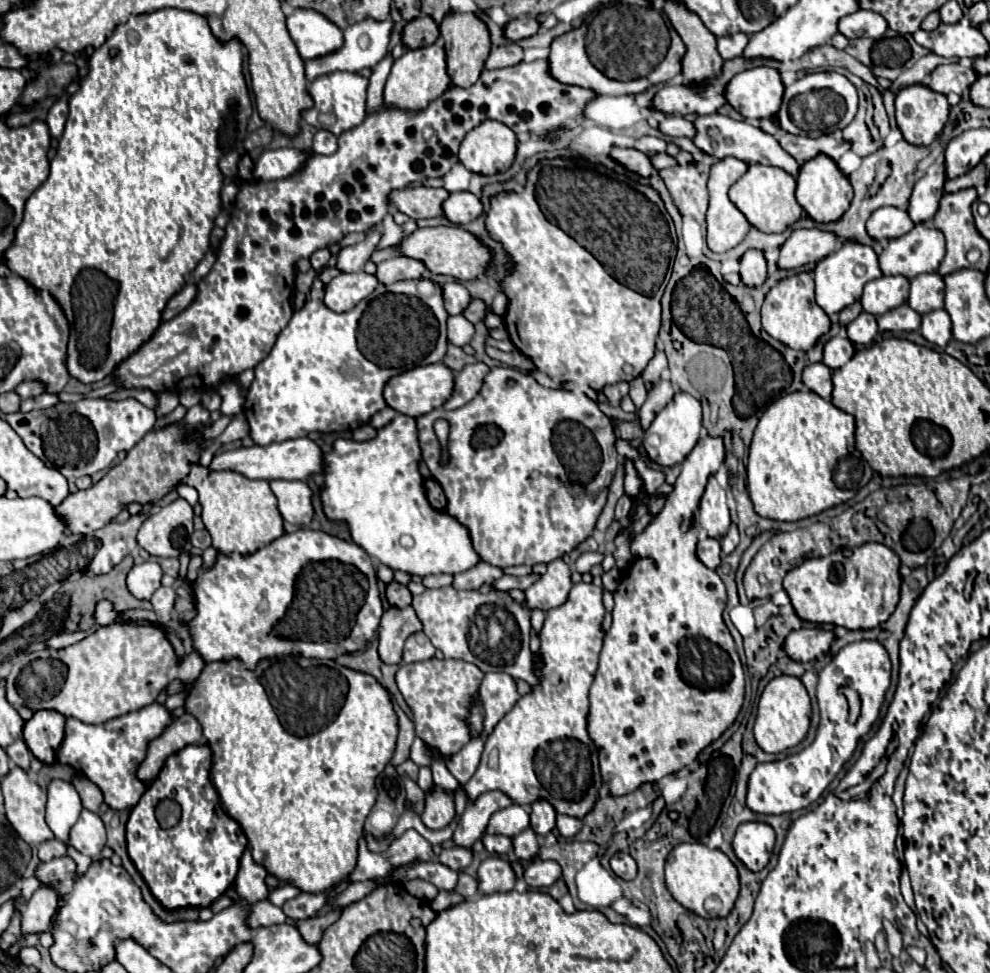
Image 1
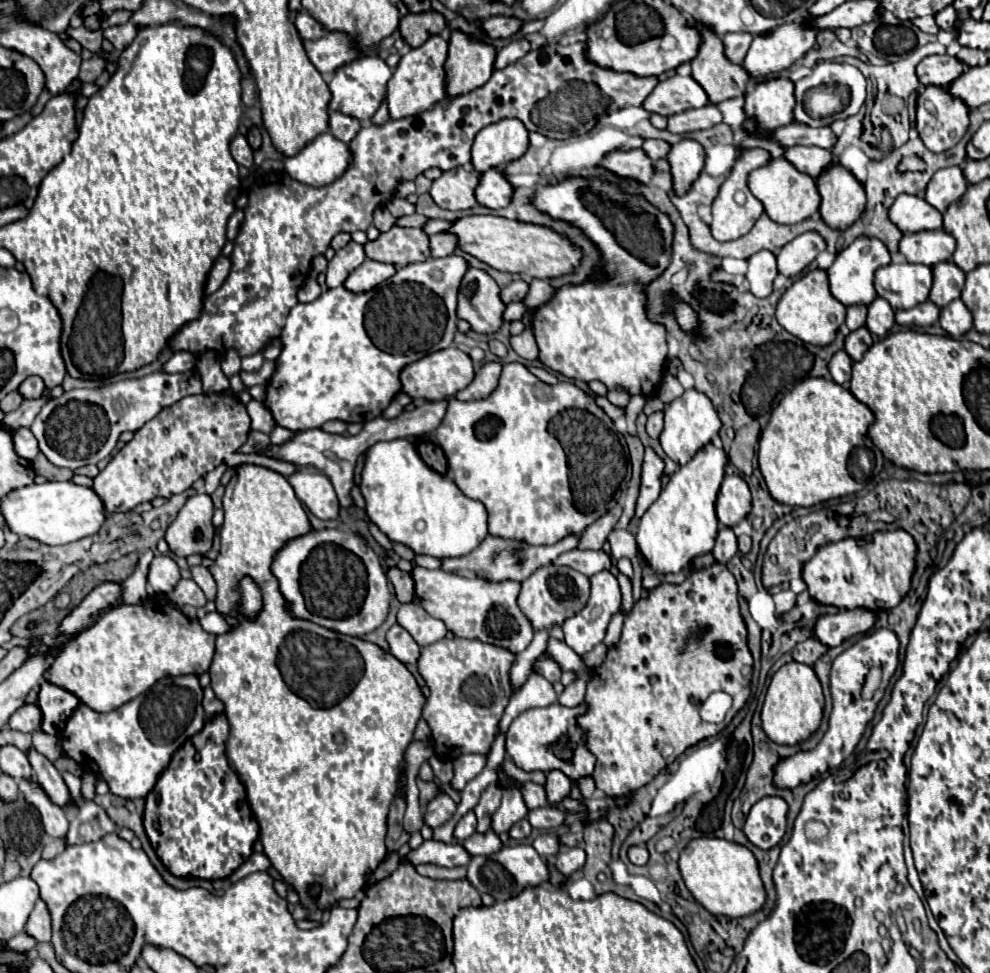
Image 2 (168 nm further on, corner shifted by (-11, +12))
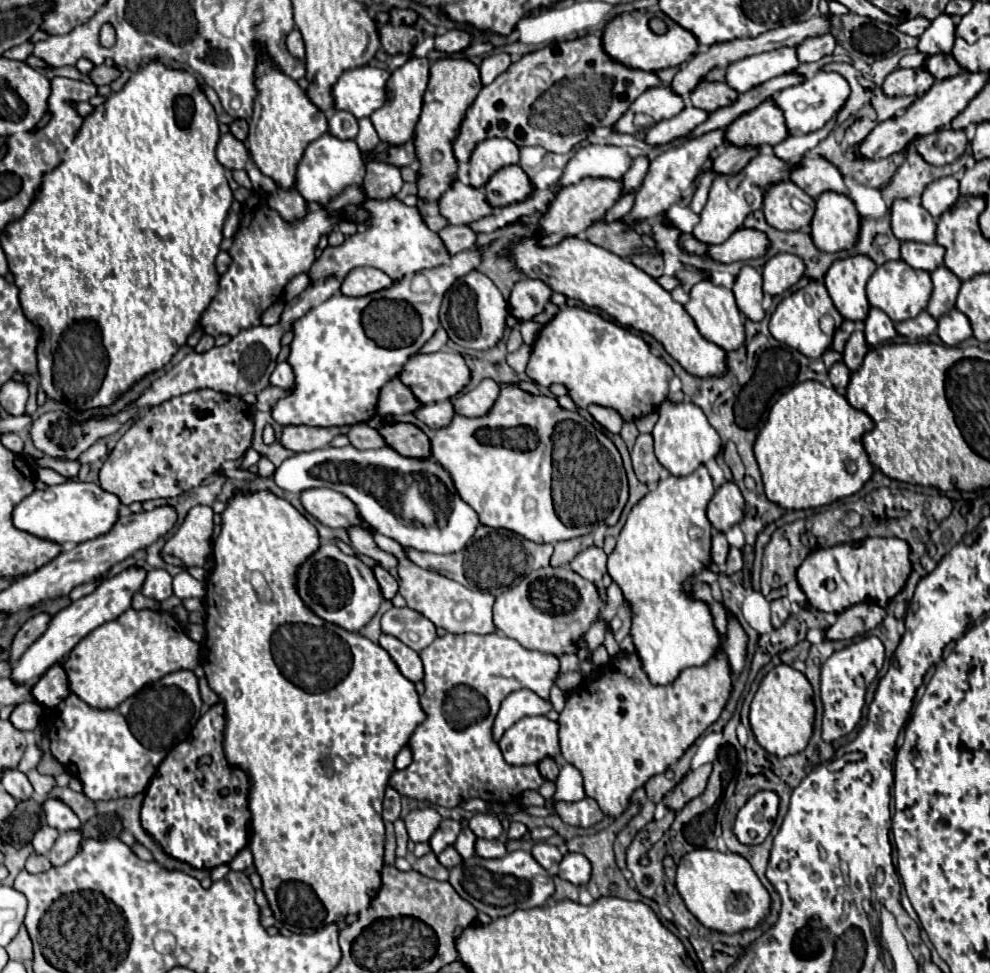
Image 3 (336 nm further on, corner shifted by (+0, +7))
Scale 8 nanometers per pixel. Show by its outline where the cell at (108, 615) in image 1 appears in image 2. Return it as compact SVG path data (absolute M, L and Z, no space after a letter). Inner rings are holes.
M146 551L140 557L134 573L126 581L122 581L122 587L124 587L124 591L122 591L122 603L136 605L136 603L142 603L146 599L146 593L148 593L146 591L148 589L148 567L150 567L152 559L154 559L154 553Z

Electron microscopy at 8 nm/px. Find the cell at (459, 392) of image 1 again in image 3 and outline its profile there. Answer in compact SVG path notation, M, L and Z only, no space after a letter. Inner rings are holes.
M485 378L471 392L453 398L451 404L453 404L455 412L461 414L461 416L483 416L493 406L493 402L497 400L497 396L499 396L497 382Z

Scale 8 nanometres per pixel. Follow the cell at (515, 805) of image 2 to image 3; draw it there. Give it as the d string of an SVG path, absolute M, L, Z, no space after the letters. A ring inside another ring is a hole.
M473 814L473 818L469 820L469 828L473 830L473 834L477 838L485 838L485 840L495 840L501 836L503 828L497 816L493 814Z

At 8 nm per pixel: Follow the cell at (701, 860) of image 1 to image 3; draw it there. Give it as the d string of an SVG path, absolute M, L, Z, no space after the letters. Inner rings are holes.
M695 848L679 860L675 884L689 912L703 926L717 932L735 934L755 928L769 914L769 892L759 882L751 864L733 852Z

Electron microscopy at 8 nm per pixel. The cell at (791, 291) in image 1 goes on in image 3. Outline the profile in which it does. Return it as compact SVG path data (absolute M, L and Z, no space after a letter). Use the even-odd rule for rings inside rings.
M811 280L805 288L789 294L787 298L783 298L777 304L777 308L775 308L775 312L771 314L771 320L769 320L769 332L775 340L799 350L801 354L805 354L809 358L819 358L831 346L831 336L823 334L823 330L819 328L819 318L825 316L825 314L833 316L837 326L843 322L843 316L835 310L829 294L827 294L825 284Z

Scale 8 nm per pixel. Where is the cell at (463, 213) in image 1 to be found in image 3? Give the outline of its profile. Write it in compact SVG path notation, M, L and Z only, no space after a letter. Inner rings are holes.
M505 166L489 178L489 182L485 184L485 192L489 206L503 208L507 204L525 200L533 192L533 188L527 174L519 166Z

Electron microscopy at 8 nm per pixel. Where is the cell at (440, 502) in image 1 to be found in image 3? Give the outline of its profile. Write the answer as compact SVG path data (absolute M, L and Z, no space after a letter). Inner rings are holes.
M377 414L373 416L369 422L369 426L377 428L381 432L381 436L385 438L387 446L391 446L393 450L397 450L401 456L409 456L409 458L429 458L431 456L431 444L429 438L413 424L385 424L385 420Z

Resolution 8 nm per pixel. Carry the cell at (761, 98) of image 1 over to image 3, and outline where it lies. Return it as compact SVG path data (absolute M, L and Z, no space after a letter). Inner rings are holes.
M765 100L757 108L741 114L725 130L725 140L737 146L775 146L783 142L787 136L789 132L785 128L785 118L781 116L781 108L777 108L773 100Z

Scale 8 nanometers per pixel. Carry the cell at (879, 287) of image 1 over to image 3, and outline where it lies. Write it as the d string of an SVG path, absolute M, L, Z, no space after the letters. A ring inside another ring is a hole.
M895 260L895 262L879 266L867 282L869 304L883 310L893 322L915 318L921 310L925 310L931 290L933 290L933 284L931 284L929 272L915 270L909 264L905 264L903 260Z

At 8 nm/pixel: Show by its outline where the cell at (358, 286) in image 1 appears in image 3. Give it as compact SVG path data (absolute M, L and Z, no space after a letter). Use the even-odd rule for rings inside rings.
M355 268L345 276L345 280L341 284L341 292L345 296L367 296L367 294L387 288L391 284L393 284L393 280L377 268Z

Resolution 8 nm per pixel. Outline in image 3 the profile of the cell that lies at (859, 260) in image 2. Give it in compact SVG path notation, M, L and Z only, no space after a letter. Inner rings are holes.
M849 256L835 260L825 274L825 286L839 314L853 322L863 322L869 312L865 284L877 264L869 256Z

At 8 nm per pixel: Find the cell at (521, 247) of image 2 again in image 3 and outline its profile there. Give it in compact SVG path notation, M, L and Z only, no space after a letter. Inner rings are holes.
M535 232L527 238L513 240L505 256L513 260L515 268L533 280L545 280L553 292L561 292L569 298L577 298L587 306L601 308L613 316L619 324L631 326L639 332L651 334L663 344L663 348L693 376L721 376L725 374L725 350L717 344L709 344L693 324L693 318L685 308L671 298L671 294L659 286L649 274L627 262L625 258L591 244L589 240L579 240L577 236L567 236L555 246L541 246L539 238L543 234Z

